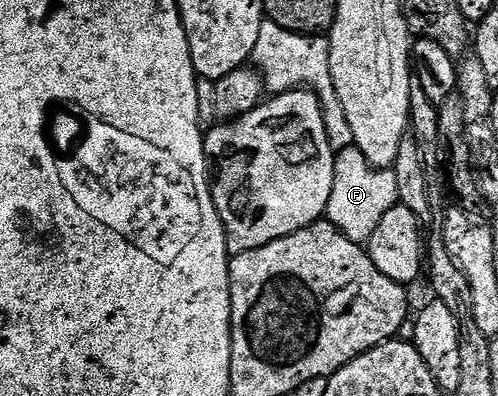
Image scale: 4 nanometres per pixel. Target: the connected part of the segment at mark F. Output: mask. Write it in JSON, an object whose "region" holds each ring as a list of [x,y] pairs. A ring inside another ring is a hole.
{"region":[[[353,144],[336,153],[333,192],[329,196],[326,221],[332,222],[349,240],[367,244],[377,224],[381,224],[381,216],[385,216],[389,208],[397,205],[400,203],[394,169],[371,166],[369,160],[365,160],[365,156]]]}

